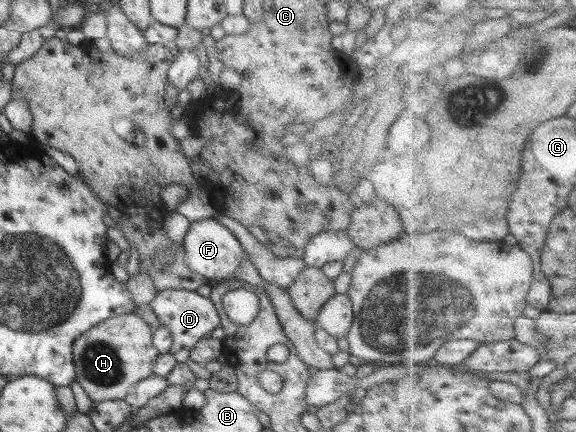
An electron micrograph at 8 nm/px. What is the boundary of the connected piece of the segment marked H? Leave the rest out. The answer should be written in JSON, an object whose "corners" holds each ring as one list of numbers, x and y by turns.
{"corners":[[116,315,85,331,73,343,73,360,78,381,92,401,123,400,131,387,153,375,152,364,160,355,153,344,154,329,140,316]]}

